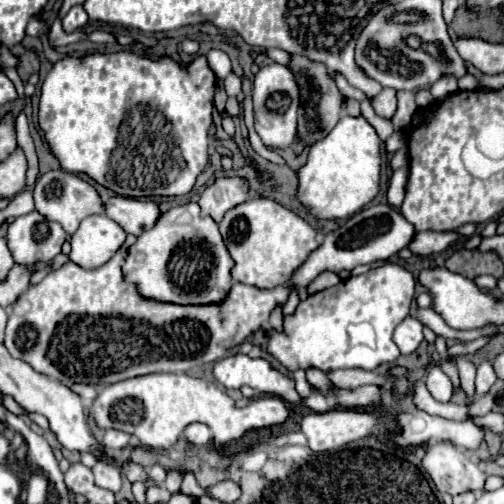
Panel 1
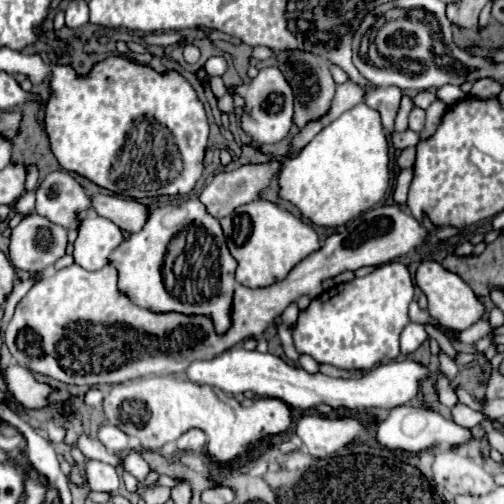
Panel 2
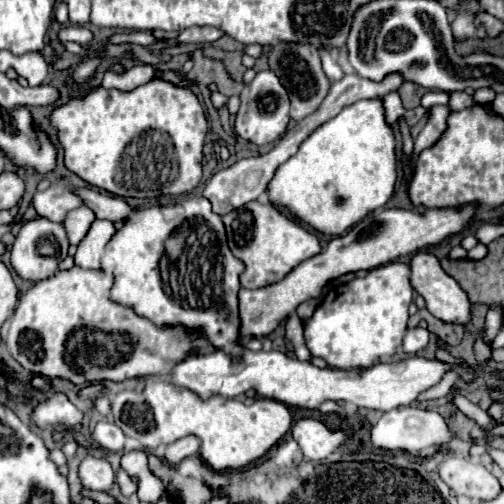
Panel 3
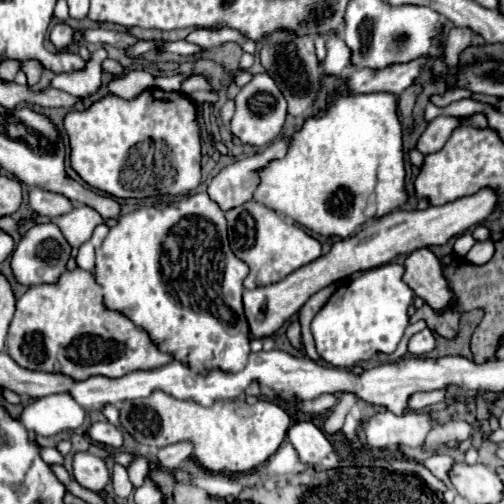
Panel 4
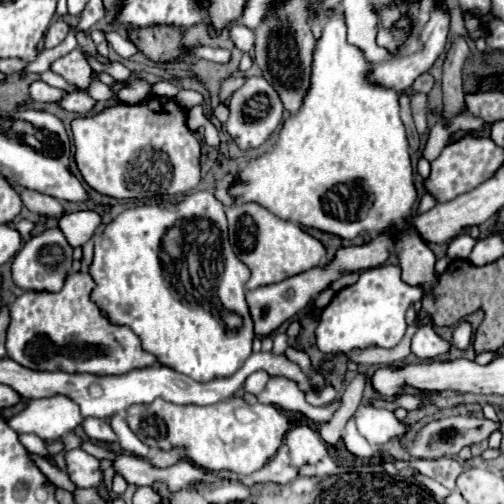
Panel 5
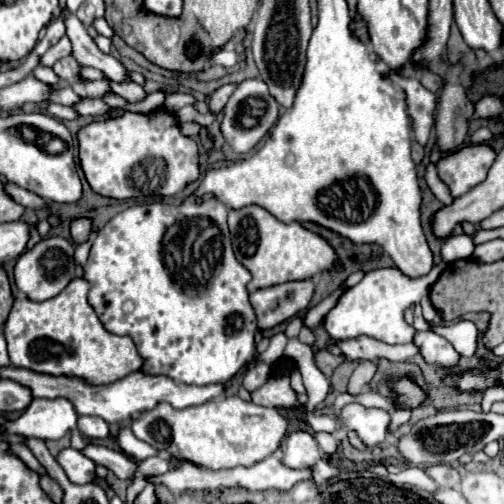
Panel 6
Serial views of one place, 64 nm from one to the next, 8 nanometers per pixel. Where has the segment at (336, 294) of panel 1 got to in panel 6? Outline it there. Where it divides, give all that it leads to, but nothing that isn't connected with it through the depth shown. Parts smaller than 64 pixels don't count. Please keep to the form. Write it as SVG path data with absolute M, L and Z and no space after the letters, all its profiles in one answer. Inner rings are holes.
M440 262L434 265L426 276L420 278L410 278L404 276L398 268L382 268L382 270L370 270L364 280L340 298L340 302L328 312L324 318L324 328L332 336L332 340L342 340L342 338L356 338L360 334L368 334L372 338L384 340L388 344L406 344L414 342L414 326L406 324L404 320L404 310L412 304L420 304L423 308L423 316L428 322L432 322L437 311L429 299L431 286L436 282L438 276L444 271L447 264Z

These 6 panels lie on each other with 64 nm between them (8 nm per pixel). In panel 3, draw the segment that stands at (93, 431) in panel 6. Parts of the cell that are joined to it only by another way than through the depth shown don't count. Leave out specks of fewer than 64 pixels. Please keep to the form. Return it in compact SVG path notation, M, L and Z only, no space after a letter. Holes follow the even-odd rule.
M98 422L92 432L92 438L110 452L122 452L126 440L124 432L114 422Z

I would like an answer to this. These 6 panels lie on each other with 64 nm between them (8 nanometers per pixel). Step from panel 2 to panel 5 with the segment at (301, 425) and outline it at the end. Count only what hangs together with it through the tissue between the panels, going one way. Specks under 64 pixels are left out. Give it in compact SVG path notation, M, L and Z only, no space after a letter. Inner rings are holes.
M308 426L292 428L286 434L284 442L290 452L290 462L296 468L300 468L304 464L316 464L328 454L328 448L322 442L322 438L318 436L318 432Z

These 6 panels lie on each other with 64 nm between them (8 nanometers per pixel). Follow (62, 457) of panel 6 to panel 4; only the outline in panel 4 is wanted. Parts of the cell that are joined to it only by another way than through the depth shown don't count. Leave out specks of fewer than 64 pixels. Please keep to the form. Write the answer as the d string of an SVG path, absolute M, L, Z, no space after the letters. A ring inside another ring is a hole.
M76 452L72 456L72 468L74 468L76 482L92 492L104 490L104 486L110 482L110 472L104 460L88 452Z

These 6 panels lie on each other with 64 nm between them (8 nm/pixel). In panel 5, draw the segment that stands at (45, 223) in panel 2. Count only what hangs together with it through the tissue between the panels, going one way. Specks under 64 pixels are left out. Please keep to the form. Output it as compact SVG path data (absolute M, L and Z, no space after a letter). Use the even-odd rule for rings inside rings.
M46 228L42 234L36 234L22 250L14 256L12 278L14 284L26 292L58 292L64 286L68 272L72 270L72 246L58 228Z

